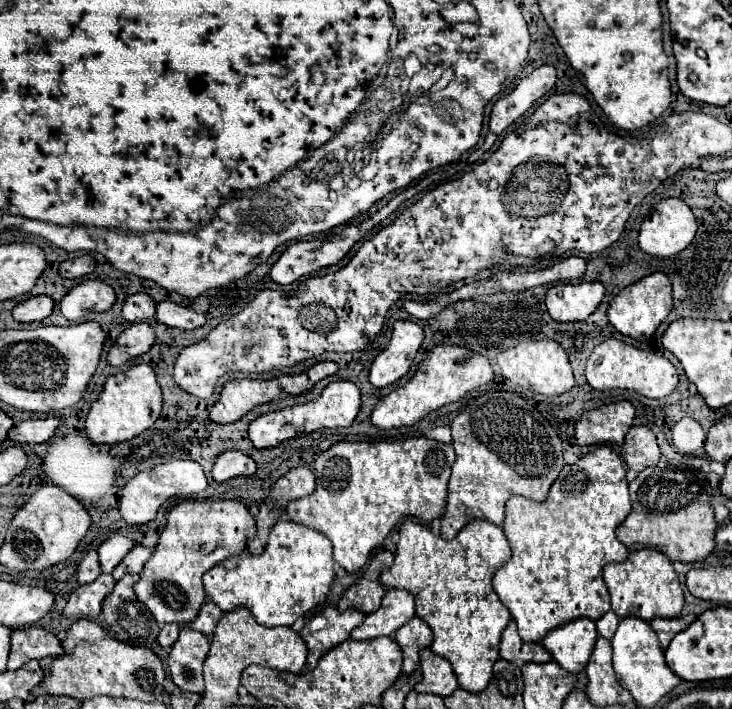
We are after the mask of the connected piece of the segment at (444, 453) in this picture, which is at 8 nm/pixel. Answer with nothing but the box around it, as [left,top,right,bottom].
[285,438,455,572]

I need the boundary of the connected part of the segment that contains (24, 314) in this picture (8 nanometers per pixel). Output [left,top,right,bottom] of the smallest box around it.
[13,296,53,322]

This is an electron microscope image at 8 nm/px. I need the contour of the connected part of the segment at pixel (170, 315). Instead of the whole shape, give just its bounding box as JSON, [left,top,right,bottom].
[157,302,205,330]

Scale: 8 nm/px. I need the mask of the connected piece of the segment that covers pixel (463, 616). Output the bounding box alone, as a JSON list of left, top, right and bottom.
[379,520,511,692]

